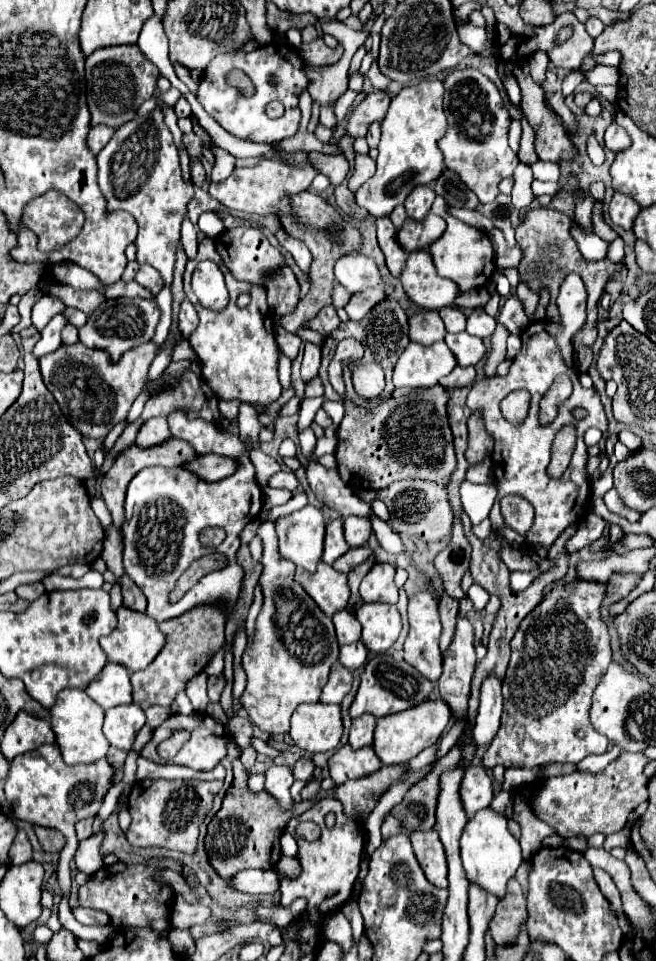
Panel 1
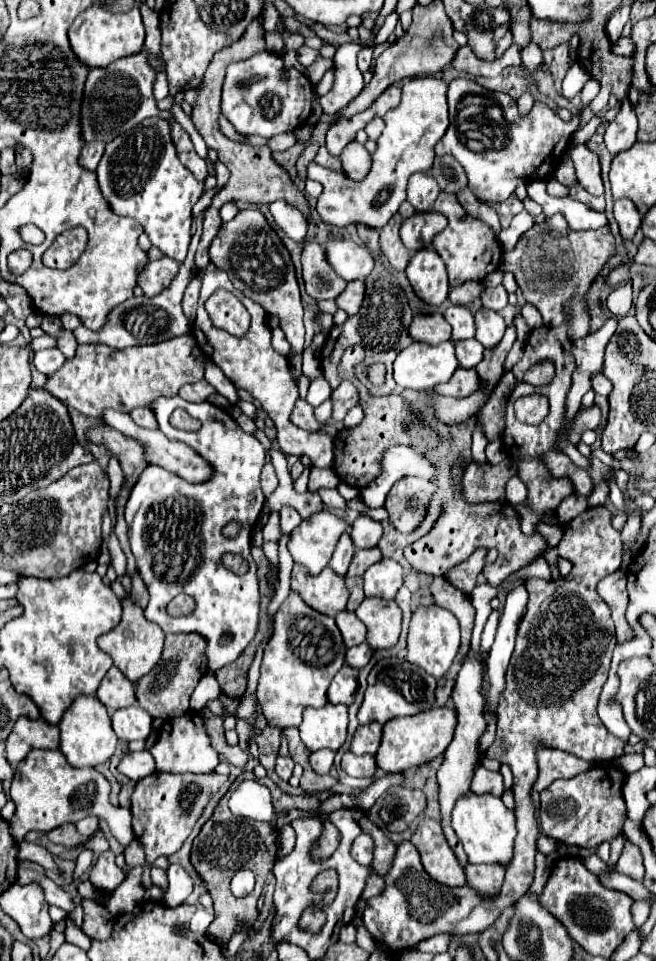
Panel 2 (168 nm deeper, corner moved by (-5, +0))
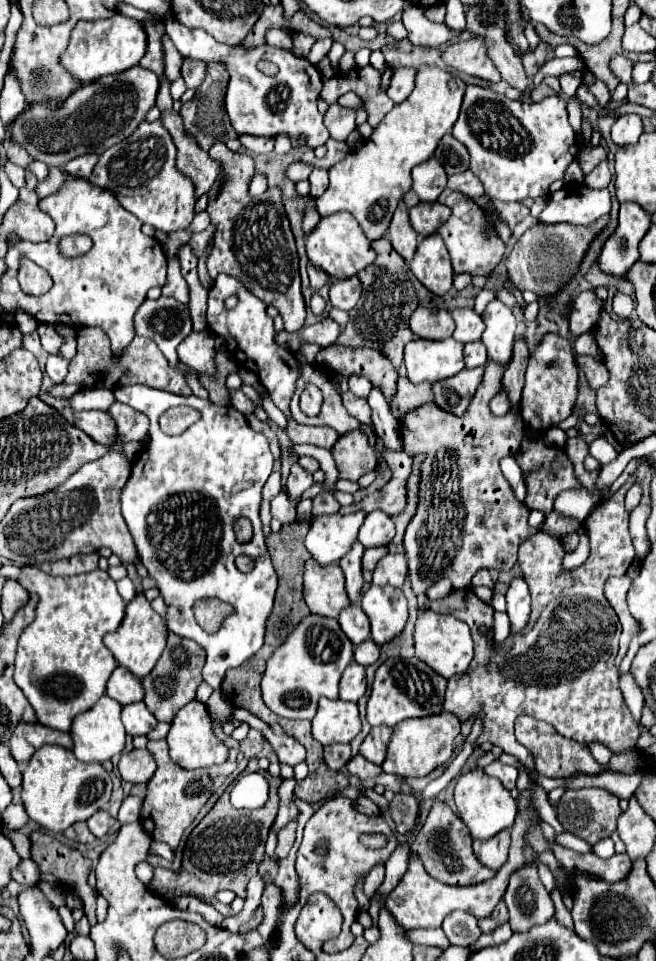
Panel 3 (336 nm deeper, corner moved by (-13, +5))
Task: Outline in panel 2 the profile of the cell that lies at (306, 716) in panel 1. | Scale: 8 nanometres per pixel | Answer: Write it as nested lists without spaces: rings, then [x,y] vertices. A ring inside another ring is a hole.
[[[326,704],[322,708],[304,708],[300,738],[310,752],[330,748],[338,750],[346,740],[348,708],[344,704]]]

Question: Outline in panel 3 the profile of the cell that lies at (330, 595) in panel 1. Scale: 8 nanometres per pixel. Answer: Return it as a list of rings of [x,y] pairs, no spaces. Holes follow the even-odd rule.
[[[310,559],[304,569],[304,599],[314,615],[338,617],[350,605],[344,589],[344,573],[338,565],[320,565]]]

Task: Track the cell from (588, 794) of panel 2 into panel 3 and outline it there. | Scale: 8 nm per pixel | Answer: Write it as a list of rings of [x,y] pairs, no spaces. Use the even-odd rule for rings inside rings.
[[[578,789],[578,791],[566,791],[562,795],[556,813],[558,813],[558,821],[566,831],[594,845],[616,831],[616,819],[622,813],[622,809],[618,805],[618,797],[606,789]]]

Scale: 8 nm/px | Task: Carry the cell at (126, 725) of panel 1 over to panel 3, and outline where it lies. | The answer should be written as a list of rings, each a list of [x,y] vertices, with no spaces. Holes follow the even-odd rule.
[[[142,701],[122,707],[122,723],[126,727],[126,733],[132,737],[146,735],[156,727],[156,719],[152,717],[152,713],[146,709]]]

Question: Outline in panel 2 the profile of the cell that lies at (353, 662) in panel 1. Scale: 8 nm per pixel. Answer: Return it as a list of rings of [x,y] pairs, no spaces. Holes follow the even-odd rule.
[[[362,642],[362,644],[354,646],[354,648],[348,648],[346,664],[354,666],[354,668],[362,668],[362,666],[366,666],[370,662],[370,656],[372,656],[372,648],[366,642]]]

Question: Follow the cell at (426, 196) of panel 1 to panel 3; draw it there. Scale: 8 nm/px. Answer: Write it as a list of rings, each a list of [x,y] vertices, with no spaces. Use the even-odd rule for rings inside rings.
[[[434,157],[412,169],[412,189],[418,193],[420,201],[436,201],[446,187],[446,181],[448,175]]]

